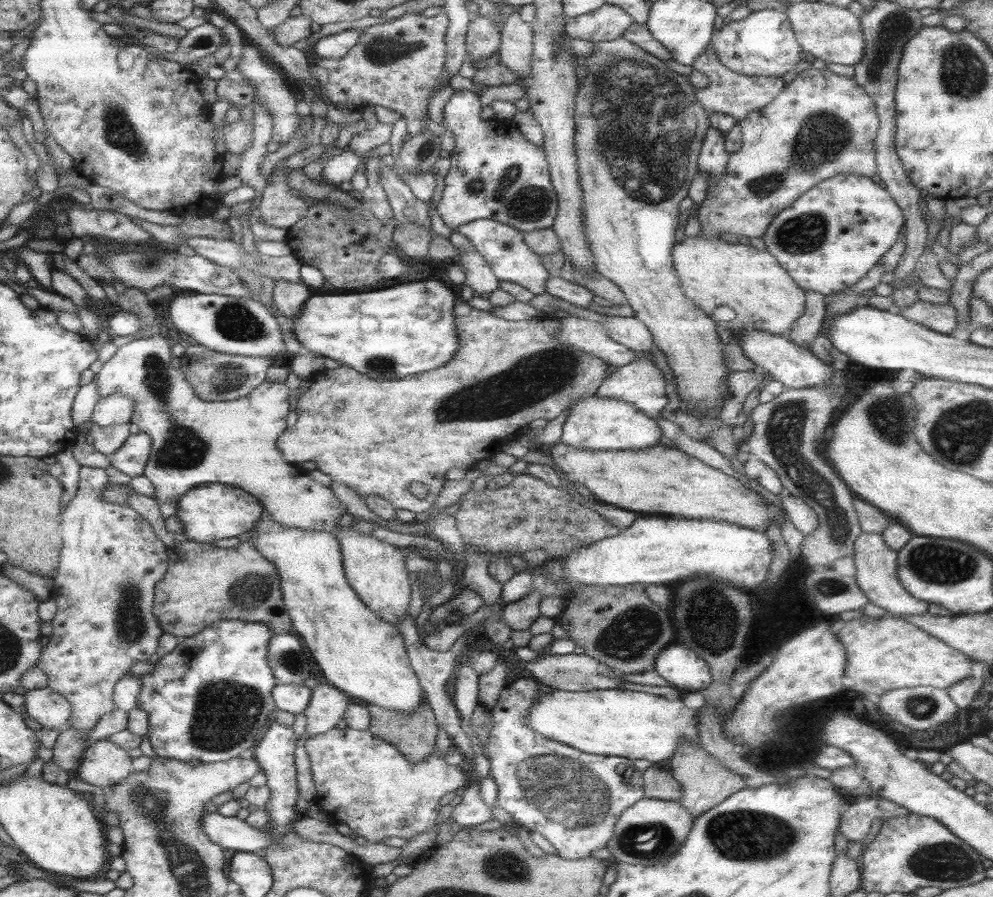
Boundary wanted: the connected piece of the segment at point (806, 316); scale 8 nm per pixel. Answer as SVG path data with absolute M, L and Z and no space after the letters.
M806 290L804 292L804 311L784 334L784 337L801 347L809 348L810 340L817 334L824 322L826 303L824 294Z

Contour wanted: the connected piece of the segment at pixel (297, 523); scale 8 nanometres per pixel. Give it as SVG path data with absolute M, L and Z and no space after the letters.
M156 334L131 337L101 365L95 377L99 399L111 393L121 393L133 401L130 422L151 439L142 476L155 488L153 500L158 503L159 500L178 499L199 485L218 483L251 494L259 501L262 510L281 527L327 533L335 530L336 519L345 514L345 506L335 498L329 486L314 482L301 468L285 462L279 449L275 448L276 438L286 427L287 385L265 381L236 399L204 401L194 393L180 369L169 366L171 357L169 342L165 338Z

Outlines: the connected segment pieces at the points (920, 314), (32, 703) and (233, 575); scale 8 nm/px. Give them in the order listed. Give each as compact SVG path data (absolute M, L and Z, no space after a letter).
M915 302L906 306L898 313L911 322L922 324L925 328L931 329L933 332L943 333L944 335L949 335L958 323L955 309L948 302L945 304Z
M41 687L26 691L23 695L21 710L35 720L43 730L55 730L60 733L67 727L70 706L63 696L49 688Z
M187 540L177 546L167 547L167 554L168 565L163 578L154 587L155 602L152 608L153 616L163 633L179 640L201 632L206 626L218 620L258 622L267 626L271 635L276 635L281 630L291 630L290 618L280 594L276 568L247 541L239 542L231 548L219 548Z

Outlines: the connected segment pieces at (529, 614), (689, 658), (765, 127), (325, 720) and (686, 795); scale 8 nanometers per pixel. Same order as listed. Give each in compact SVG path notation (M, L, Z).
M531 592L515 602L506 603L501 609L500 619L513 630L527 630L529 625L538 617L541 596Z
M677 642L666 646L656 656L653 666L655 672L681 694L701 690L712 681L707 663Z
M810 66L808 69L799 71L793 80L783 85L783 88L775 95L775 99L771 100L771 102L762 108L749 112L737 123L740 130L740 149L737 152L728 153L725 172L719 178L716 178L714 182L708 183L705 198L698 207L696 214L696 219L700 224L698 234L707 240L720 239L719 236L721 234L733 234L733 236L745 236L745 238L762 238L765 229L769 226L770 220L773 220L773 217L778 212L781 212L783 208L789 206L800 194L814 187L815 184L821 182L823 179L838 174L871 178L875 174L874 148L872 143L873 137L878 129L878 117L875 113L875 106L863 88L852 78L848 79L847 77L836 75L835 73L829 72L826 67L815 69Z
M319 683L311 688L307 706L302 712L306 720L305 733L313 737L335 728L349 704L347 697L330 684Z
M695 742L680 744L678 750L674 752L669 760L668 773L680 786L680 795L677 800L679 806L693 818L707 812L734 792L745 788L741 776L728 771Z

